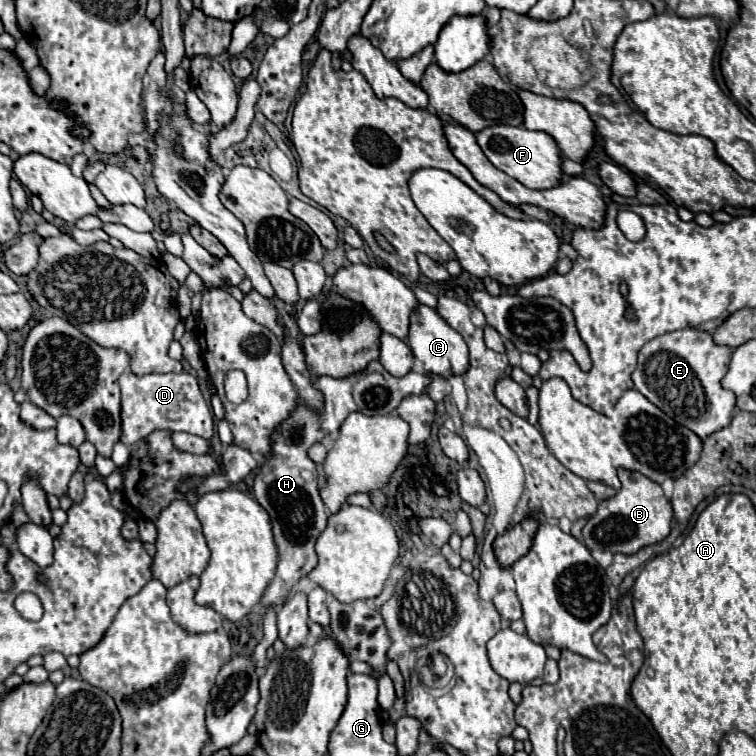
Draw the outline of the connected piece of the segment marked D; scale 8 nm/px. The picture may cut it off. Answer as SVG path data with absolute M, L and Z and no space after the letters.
M124 371L120 377L122 389L122 443L134 447L138 441L148 437L152 431L186 431L202 439L214 435L214 415L204 399L198 379L186 371L166 375L134 375Z

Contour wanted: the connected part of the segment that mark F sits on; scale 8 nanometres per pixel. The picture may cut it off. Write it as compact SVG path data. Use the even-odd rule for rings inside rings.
M492 125L482 129L480 133L480 149L488 157L488 161L520 181L528 189L550 189L560 183L560 149L556 141L544 131L530 131L526 127L510 127L510 125Z

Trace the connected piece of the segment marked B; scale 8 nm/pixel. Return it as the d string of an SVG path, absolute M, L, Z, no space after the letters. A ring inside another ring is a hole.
M618 469L618 479L622 481L622 489L614 497L600 501L596 515L592 515L582 529L582 541L590 551L604 549L630 555L646 545L662 541L670 533L672 505L664 499L662 487L638 471Z

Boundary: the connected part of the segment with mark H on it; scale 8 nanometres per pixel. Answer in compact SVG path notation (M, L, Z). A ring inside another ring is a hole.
M372 367L366 371L334 379L334 377L318 377L314 381L316 389L324 393L324 413L308 413L308 407L304 407L302 401L298 401L298 407L294 413L282 423L280 433L274 435L274 447L272 455L266 459L266 463L260 467L260 473L254 479L254 499L270 513L272 529L274 529L274 541L278 545L278 569L274 581L268 585L260 605L264 609L284 605L288 597L292 595L292 589L298 585L302 577L306 577L318 563L314 545L320 533L326 529L328 515L324 511L324 503L320 499L320 475L308 457L310 445L322 441L332 431L340 429L342 421L352 411L360 411L364 415L386 415L394 413L400 401L406 395L418 395L424 393L426 385L430 383L428 375L418 375L416 371L410 371L406 377L390 377L384 373L374 373L378 377L372 377Z

